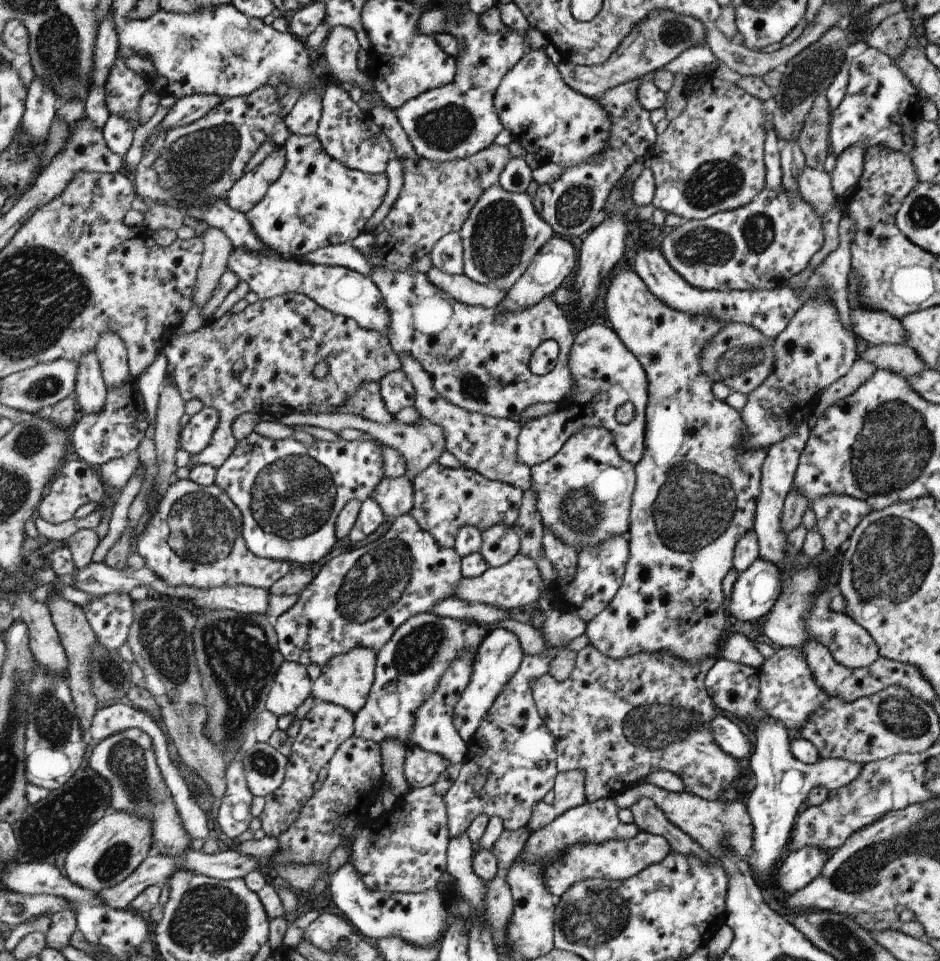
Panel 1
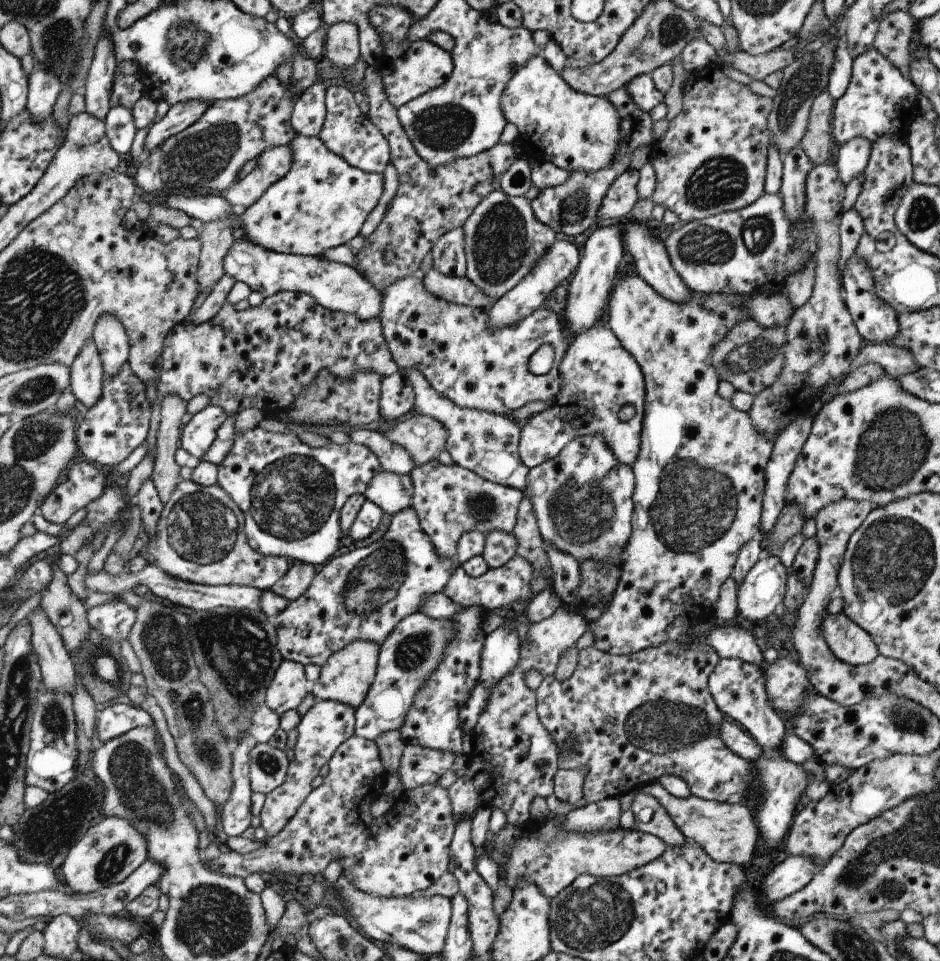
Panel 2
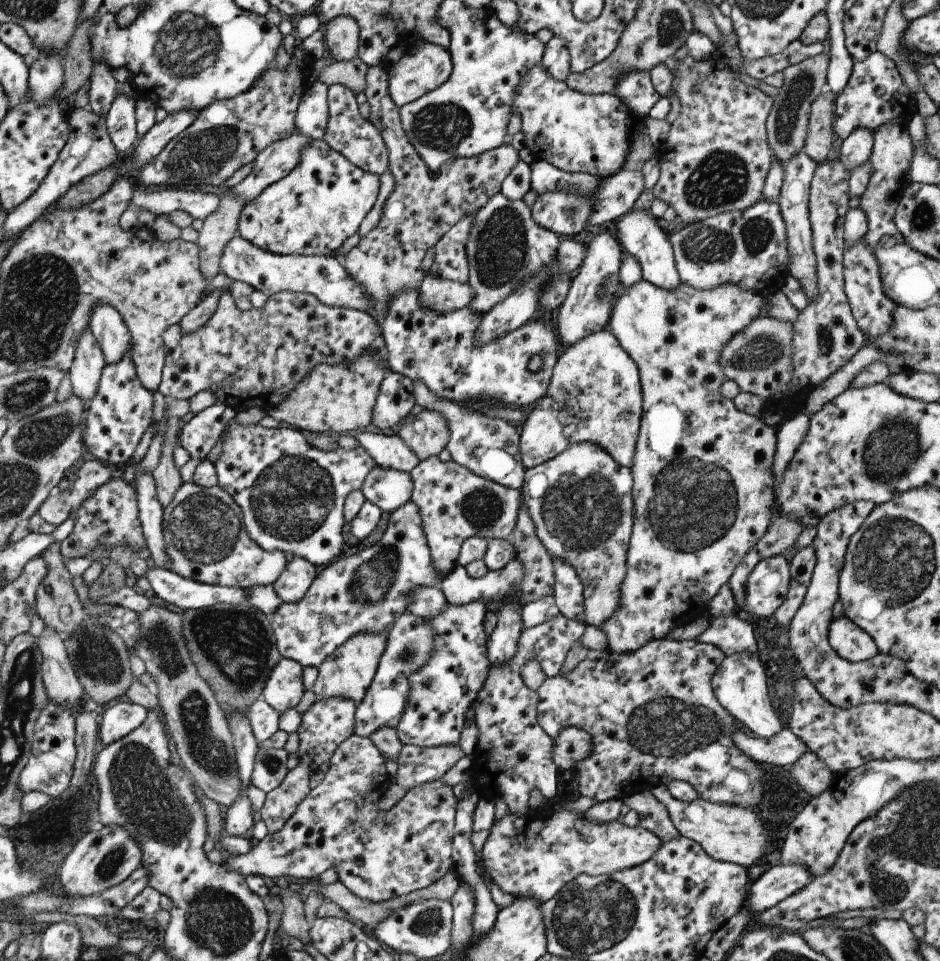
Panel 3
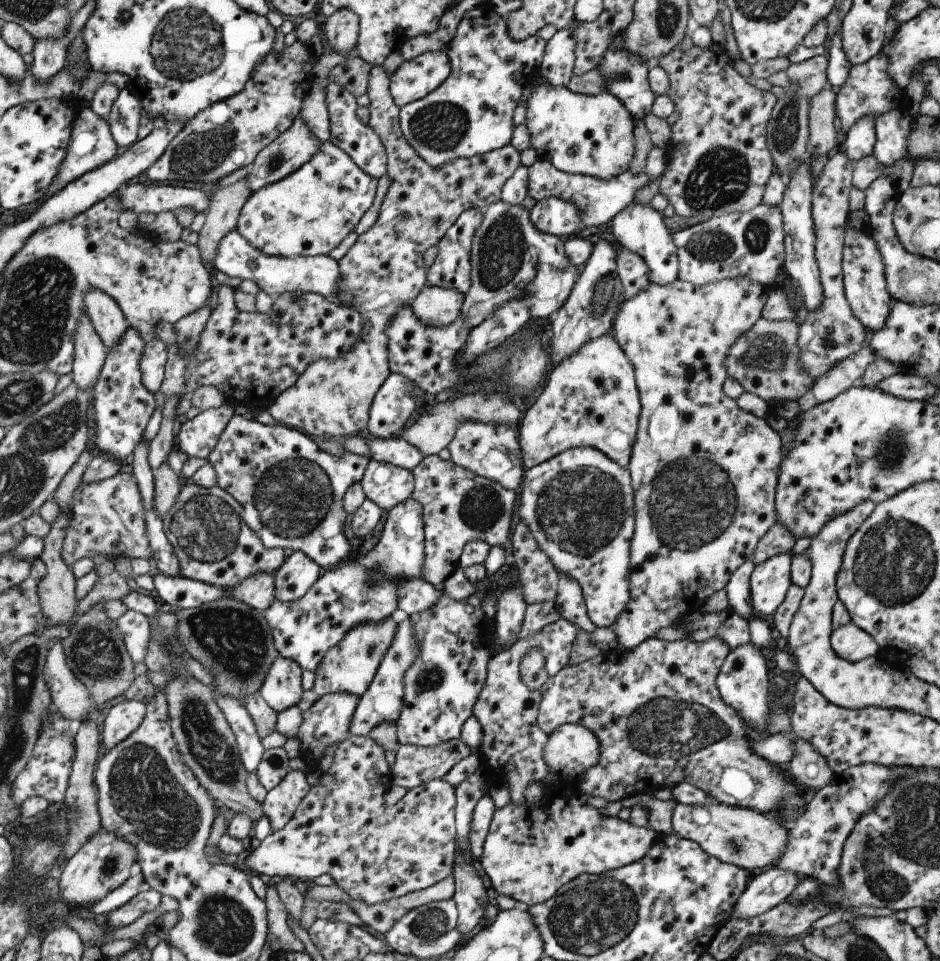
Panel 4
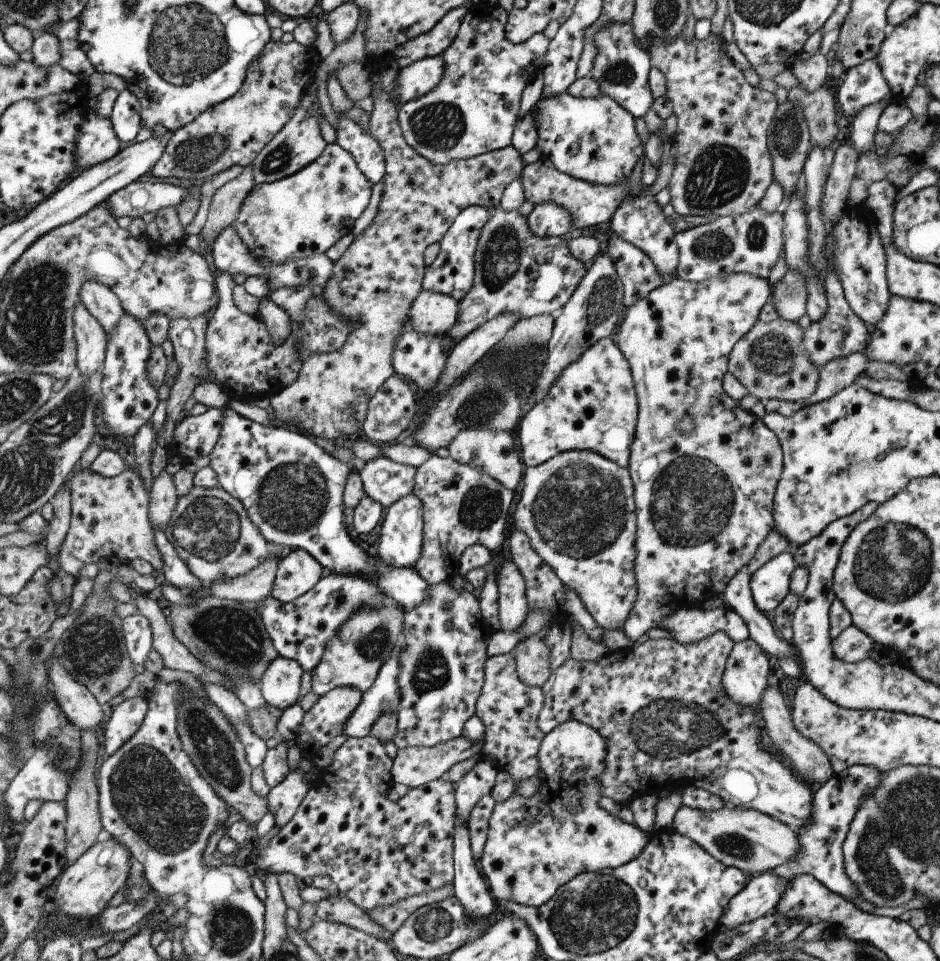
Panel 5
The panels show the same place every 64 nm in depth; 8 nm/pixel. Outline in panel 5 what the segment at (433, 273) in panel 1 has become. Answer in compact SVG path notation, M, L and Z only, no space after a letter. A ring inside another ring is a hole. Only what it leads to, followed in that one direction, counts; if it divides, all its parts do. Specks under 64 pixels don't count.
M421 289L412 300L408 318L419 335L443 335L456 321L458 302L447 295Z

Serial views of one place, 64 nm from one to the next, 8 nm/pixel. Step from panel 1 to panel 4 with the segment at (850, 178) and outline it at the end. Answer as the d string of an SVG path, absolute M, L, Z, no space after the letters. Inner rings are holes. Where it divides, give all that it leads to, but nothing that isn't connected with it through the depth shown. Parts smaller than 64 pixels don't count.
M863 116L845 133L845 139L839 148L852 163L855 163L872 154L873 144L875 144L873 118Z

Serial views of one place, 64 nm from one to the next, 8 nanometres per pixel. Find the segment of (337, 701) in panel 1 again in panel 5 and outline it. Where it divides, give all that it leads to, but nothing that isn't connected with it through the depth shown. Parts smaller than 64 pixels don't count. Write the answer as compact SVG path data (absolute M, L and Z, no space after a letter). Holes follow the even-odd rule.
M385 596L382 607L359 607L338 628L336 635L328 640L323 654L310 672L310 690L321 696L335 687L353 687L365 692L375 680L384 660L398 645L402 632L403 608L392 598Z

